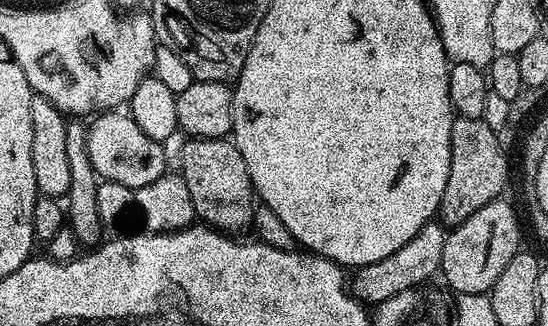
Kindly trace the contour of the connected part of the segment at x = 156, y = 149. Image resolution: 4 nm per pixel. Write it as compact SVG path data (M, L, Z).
M113 109L97 114L92 121L86 127L86 149L90 165L101 180L118 181L118 185L135 189L150 185L150 181L158 181L158 177L162 177L169 170L168 155L164 152L165 144L146 137L146 133L142 133L142 129L138 129L138 125L132 120L131 114Z

